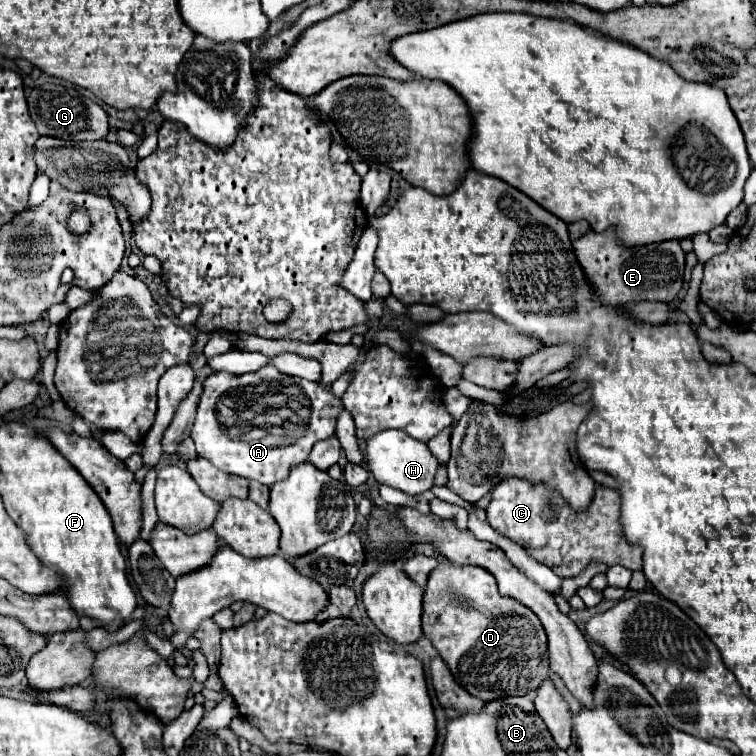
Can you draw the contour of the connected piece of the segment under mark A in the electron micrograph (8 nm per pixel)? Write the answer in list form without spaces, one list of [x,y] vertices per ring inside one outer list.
[[[264,366],[242,376],[212,372],[202,384],[204,390],[190,434],[198,456],[210,460],[218,470],[266,486],[274,486],[294,466],[306,462],[316,442],[332,438],[338,414],[344,410],[342,400],[332,394],[330,386],[286,376],[274,366]]]

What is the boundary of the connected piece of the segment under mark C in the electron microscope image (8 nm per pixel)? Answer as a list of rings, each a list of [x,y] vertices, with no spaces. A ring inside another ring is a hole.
[[[506,478],[494,488],[486,514],[494,530],[524,546],[530,556],[552,568],[560,578],[578,576],[590,562],[642,570],[642,548],[628,544],[622,534],[620,494],[614,488],[596,484],[588,510],[578,514],[556,490],[534,486],[534,482],[526,482],[526,478]]]

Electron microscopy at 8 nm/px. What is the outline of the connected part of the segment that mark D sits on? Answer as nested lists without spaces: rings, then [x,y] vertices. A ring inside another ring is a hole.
[[[440,562],[430,572],[430,580],[424,588],[422,600],[424,636],[432,640],[434,648],[448,664],[456,682],[472,696],[482,698],[484,702],[492,702],[506,696],[526,696],[534,692],[550,676],[548,642],[538,616],[532,614],[526,606],[522,606],[522,602],[500,596],[494,576],[490,576],[480,566]]]

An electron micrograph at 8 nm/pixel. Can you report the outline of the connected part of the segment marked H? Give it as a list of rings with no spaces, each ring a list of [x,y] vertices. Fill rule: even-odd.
[[[384,430],[382,434],[372,436],[366,444],[366,462],[368,470],[380,484],[388,484],[410,496],[430,490],[434,486],[434,476],[440,466],[424,442],[410,438],[402,430]]]

